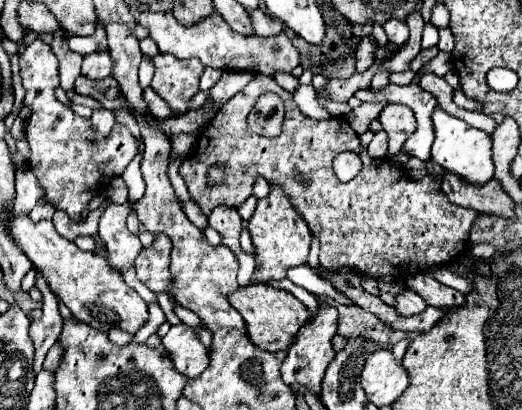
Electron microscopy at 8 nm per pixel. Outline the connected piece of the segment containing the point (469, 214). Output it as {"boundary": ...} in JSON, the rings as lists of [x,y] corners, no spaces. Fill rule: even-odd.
{"boundary":[[[257,74],[241,92],[237,92],[207,124],[205,128],[207,142],[203,142],[197,152],[183,160],[179,174],[183,176],[187,190],[191,198],[201,206],[205,214],[211,214],[213,208],[225,204],[225,206],[241,206],[251,194],[253,184],[259,176],[263,176],[269,184],[279,186],[285,196],[291,200],[293,208],[301,214],[301,218],[307,222],[313,236],[321,242],[319,262],[327,270],[339,270],[339,268],[355,268],[359,274],[369,278],[381,278],[381,276],[393,276],[395,280],[405,280],[413,274],[425,272],[433,266],[445,266],[451,264],[453,258],[459,258],[469,248],[469,230],[471,224],[477,218],[477,212],[473,208],[463,208],[453,202],[449,202],[447,196],[443,196],[441,190],[441,174],[425,174],[421,180],[411,180],[411,176],[401,170],[393,168],[388,158],[371,158],[367,154],[367,148],[359,144],[359,136],[351,130],[347,120],[331,118],[331,120],[313,120],[305,116],[297,104],[293,102],[293,96],[283,90],[271,76]],[[275,92],[285,102],[285,120],[283,120],[283,132],[277,138],[263,138],[249,130],[247,126],[247,112],[255,106],[261,94]],[[353,150],[363,160],[363,170],[359,176],[355,176],[353,182],[339,182],[333,172],[333,158],[341,152]],[[211,166],[221,166],[225,170],[225,180],[221,184],[211,186],[207,180],[207,172]]]}

